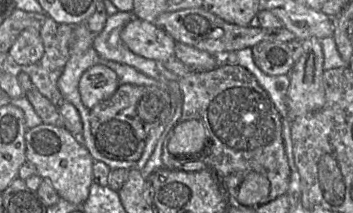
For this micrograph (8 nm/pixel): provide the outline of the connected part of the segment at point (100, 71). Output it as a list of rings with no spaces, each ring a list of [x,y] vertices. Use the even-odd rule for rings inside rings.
[[[96,64],[82,74],[78,89],[82,103],[92,109],[112,96],[119,85],[117,74],[112,69]]]

